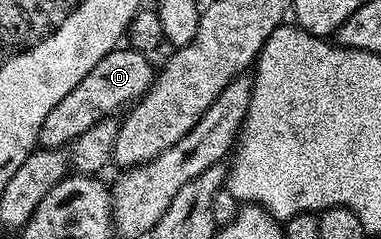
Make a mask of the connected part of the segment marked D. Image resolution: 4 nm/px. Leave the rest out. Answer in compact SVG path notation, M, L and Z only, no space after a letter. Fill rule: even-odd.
M121 45L116 50L106 53L50 113L46 113L46 121L42 121L39 146L44 149L64 149L72 144L75 139L98 121L115 116L125 108L143 97L152 88L154 66L147 54L142 51L133 51L127 45ZM121 110L121 111L120 111ZM120 111L120 112L116 112Z

